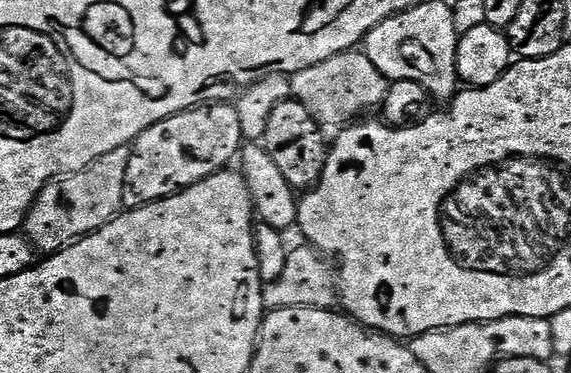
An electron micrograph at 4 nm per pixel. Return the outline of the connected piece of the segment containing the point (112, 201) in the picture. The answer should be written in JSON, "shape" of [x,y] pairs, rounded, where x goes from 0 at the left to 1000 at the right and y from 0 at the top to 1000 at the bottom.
{"shape":[[[224,397],[203,399],[166,426],[166,437],[145,448],[145,458],[84,485],[60,534],[40,595],[40,622],[60,668],[79,684],[96,681],[154,625],[165,625],[214,568],[215,466],[224,424]]]}

